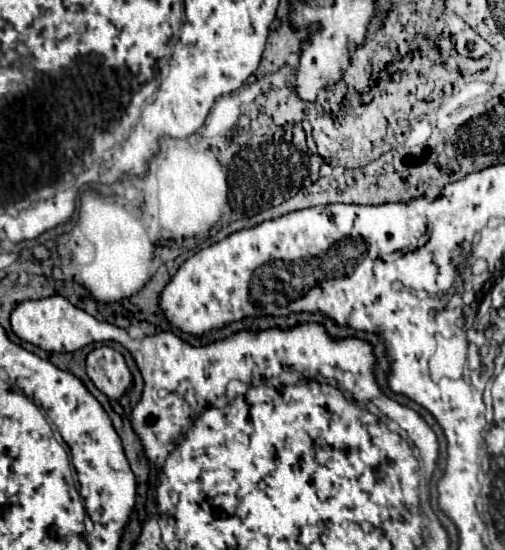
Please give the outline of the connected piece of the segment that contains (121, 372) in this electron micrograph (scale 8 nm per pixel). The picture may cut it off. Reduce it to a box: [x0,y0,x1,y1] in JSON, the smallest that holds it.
[86,347,132,399]

